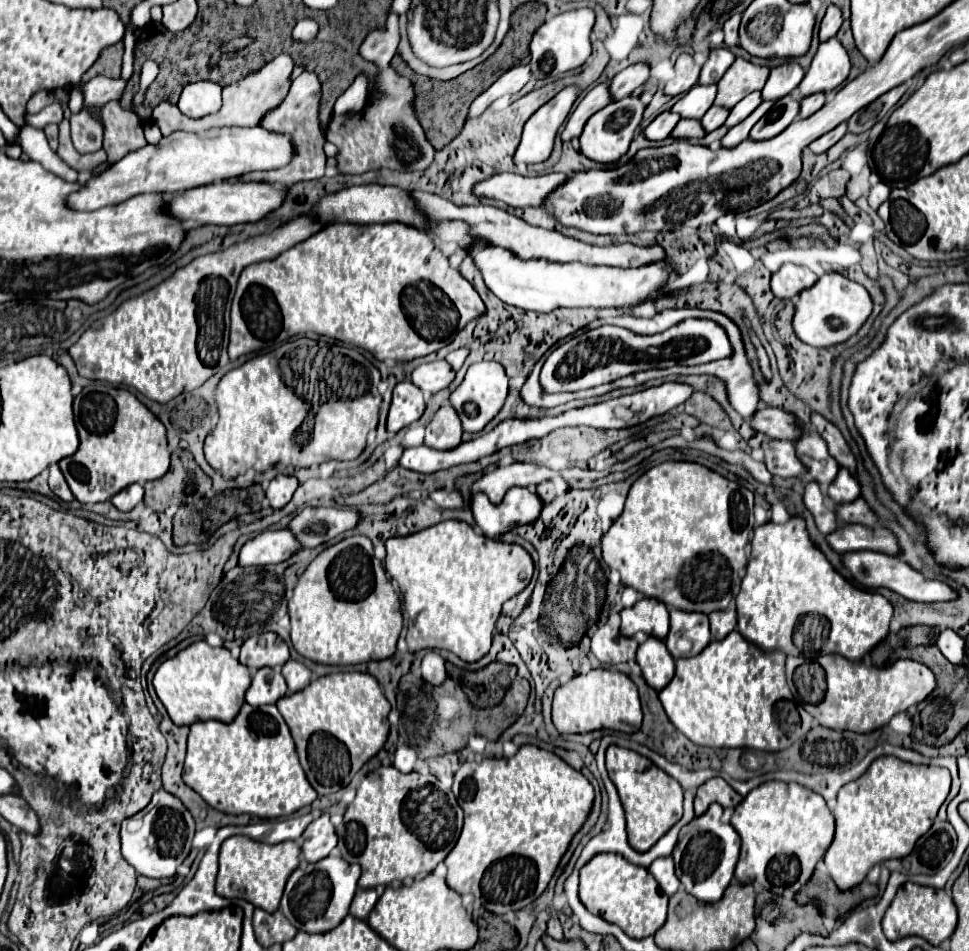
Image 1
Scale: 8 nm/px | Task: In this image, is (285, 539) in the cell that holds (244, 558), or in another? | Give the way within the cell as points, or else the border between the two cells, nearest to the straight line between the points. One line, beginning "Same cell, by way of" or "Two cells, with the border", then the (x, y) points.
Same cell, by way of (267, 541)

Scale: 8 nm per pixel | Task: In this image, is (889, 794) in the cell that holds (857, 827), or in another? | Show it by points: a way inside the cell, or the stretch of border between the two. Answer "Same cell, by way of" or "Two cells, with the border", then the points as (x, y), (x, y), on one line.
Same cell, by way of (862, 801)

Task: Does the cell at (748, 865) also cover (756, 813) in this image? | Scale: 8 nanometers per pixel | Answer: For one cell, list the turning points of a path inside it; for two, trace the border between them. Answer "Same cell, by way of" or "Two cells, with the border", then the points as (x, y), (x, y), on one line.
Same cell, by way of (753, 859), (748, 840), (753, 832)

